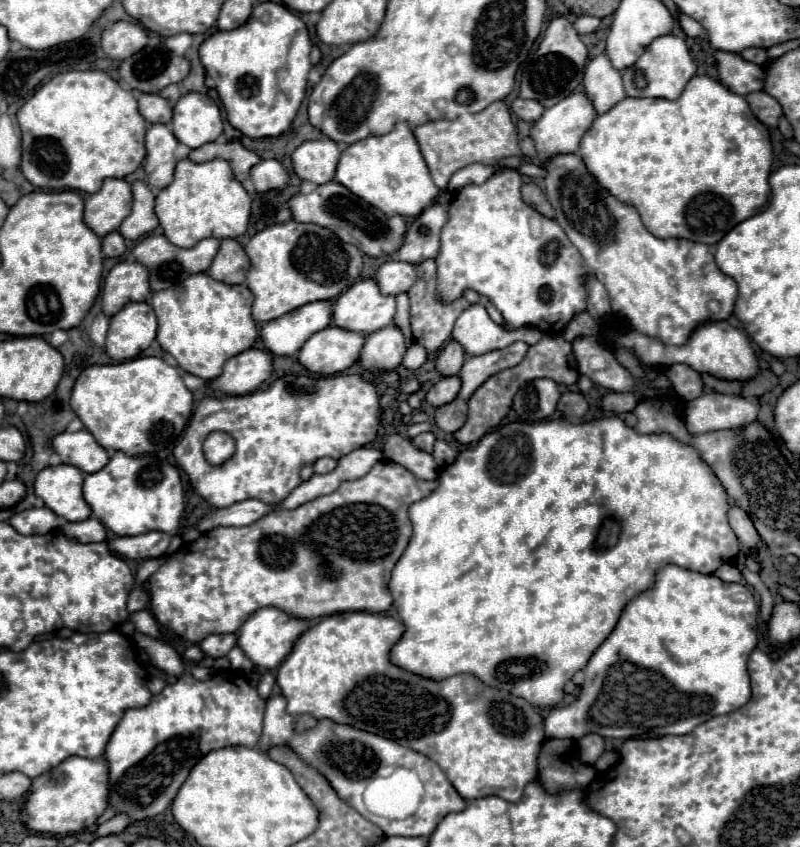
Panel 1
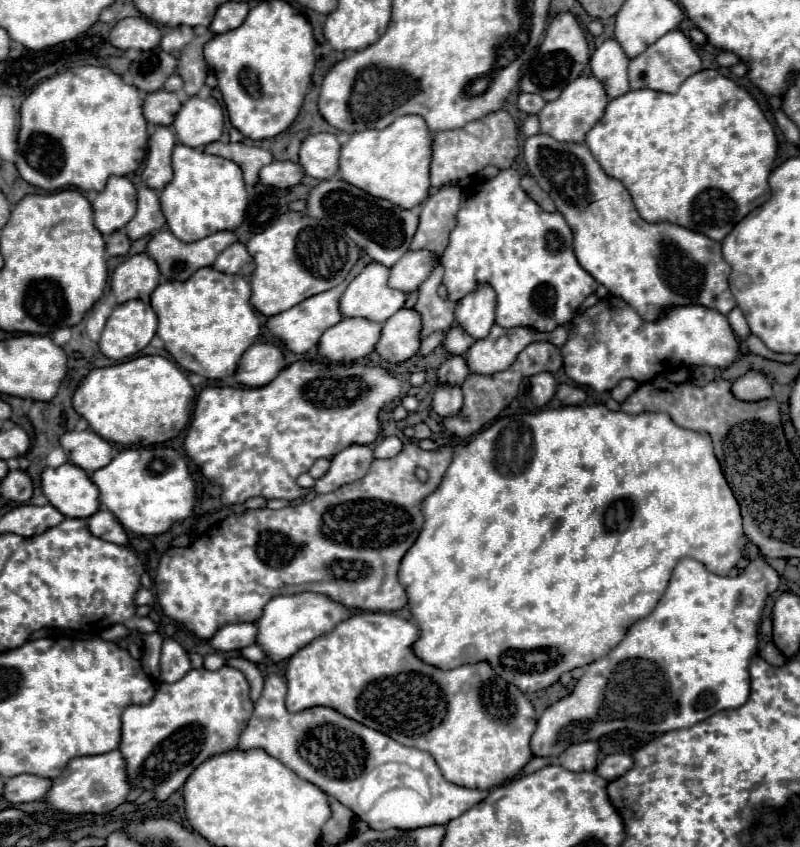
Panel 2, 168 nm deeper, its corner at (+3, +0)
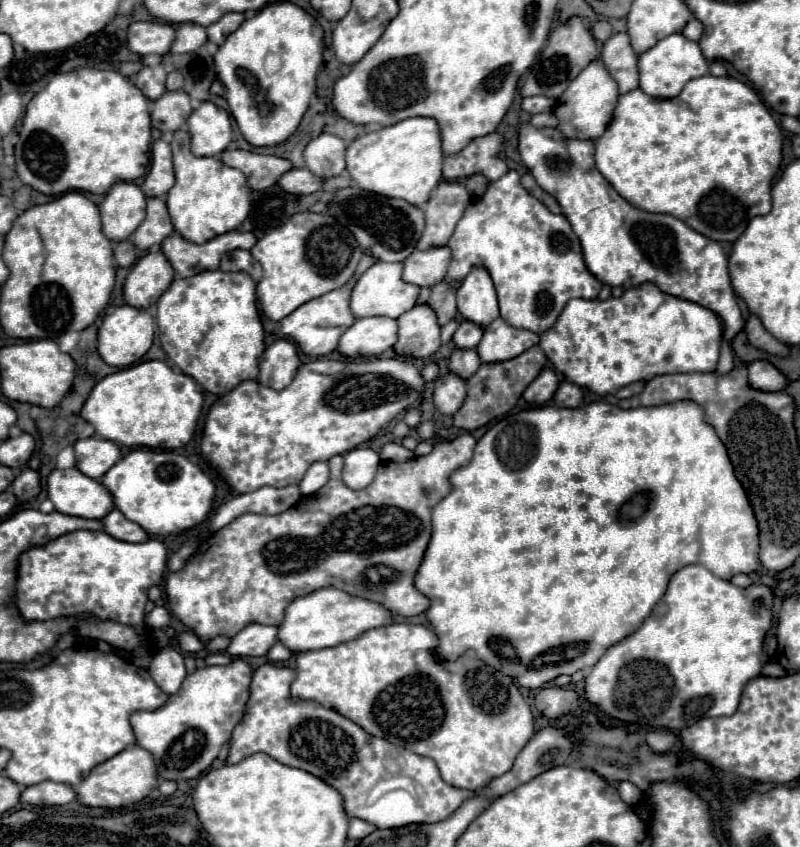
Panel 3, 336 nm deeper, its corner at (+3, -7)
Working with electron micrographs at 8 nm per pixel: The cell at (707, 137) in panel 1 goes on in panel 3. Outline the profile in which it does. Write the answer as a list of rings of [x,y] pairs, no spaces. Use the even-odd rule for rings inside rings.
[[[704,75],[698,79],[692,79],[686,83],[682,93],[672,99],[656,99],[646,95],[642,89],[634,89],[630,93],[620,95],[618,105],[614,109],[614,119],[606,127],[604,135],[596,139],[596,167],[598,171],[608,179],[608,183],[632,205],[638,205],[640,209],[646,209],[650,213],[668,213],[674,215],[686,225],[690,225],[694,231],[714,239],[714,241],[736,241],[746,225],[756,217],[756,215],[766,215],[772,209],[772,199],[770,199],[770,187],[776,171],[780,169],[782,163],[782,131],[776,125],[774,117],[770,115],[768,107],[760,99],[760,95],[746,83],[732,79],[732,77],[714,77],[714,75]]]

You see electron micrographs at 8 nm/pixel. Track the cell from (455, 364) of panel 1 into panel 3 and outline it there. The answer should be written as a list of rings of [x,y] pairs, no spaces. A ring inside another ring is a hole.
[[[462,321],[458,331],[454,333],[454,343],[460,349],[472,349],[478,345],[478,341],[482,339],[484,329],[472,321]]]

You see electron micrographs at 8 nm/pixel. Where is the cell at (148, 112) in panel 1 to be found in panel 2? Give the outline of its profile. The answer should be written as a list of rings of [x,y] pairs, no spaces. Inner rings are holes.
[[[158,90],[154,94],[148,94],[144,98],[144,118],[150,124],[160,124],[160,126],[170,126],[176,112],[180,110],[180,100],[176,98],[174,92]]]

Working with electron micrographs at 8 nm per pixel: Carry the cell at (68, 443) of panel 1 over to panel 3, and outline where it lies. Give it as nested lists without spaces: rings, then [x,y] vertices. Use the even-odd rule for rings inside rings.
[[[88,437],[74,443],[76,467],[88,477],[100,479],[120,459],[120,449],[114,441],[102,437]]]

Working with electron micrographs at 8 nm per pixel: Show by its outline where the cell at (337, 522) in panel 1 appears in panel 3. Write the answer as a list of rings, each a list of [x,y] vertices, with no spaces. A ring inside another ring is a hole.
[[[462,433],[454,441],[436,443],[432,453],[424,457],[414,457],[406,463],[386,461],[380,465],[376,479],[360,491],[344,485],[342,457],[332,457],[328,461],[330,481],[318,493],[278,515],[244,513],[236,517],[230,525],[206,539],[182,571],[168,573],[166,595],[170,611],[202,641],[210,641],[218,635],[234,637],[250,623],[278,627],[284,621],[286,607],[296,597],[304,597],[324,585],[344,589],[356,597],[378,601],[396,615],[410,617],[428,611],[430,599],[414,587],[414,577],[432,535],[430,513],[432,507],[436,507],[452,491],[450,475],[470,463],[474,445],[476,439],[470,433]]]

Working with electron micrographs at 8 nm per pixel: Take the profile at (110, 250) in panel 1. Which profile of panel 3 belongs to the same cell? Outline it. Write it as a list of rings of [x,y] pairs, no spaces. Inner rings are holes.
[[[120,241],[114,245],[114,257],[118,267],[132,267],[138,257],[138,249],[132,245],[132,241]]]

